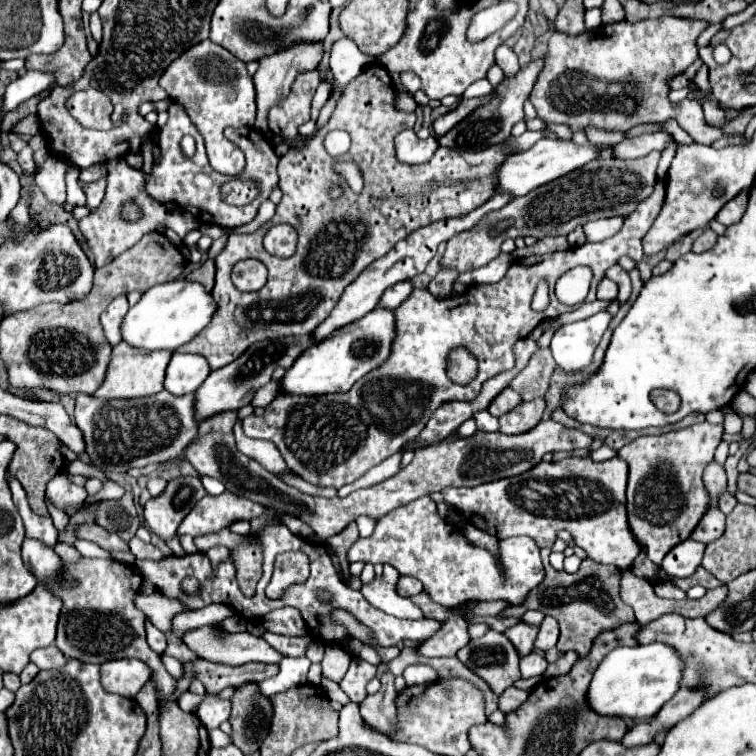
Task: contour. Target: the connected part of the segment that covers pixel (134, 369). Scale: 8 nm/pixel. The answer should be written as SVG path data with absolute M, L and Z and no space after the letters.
M121 341L117 347L113 347L105 379L103 379L101 387L93 393L93 397L99 397L99 399L139 399L139 397L157 395L159 391L163 391L163 377L165 377L165 367L167 367L169 359L171 359L171 353L167 353L167 351L135 349L135 347L129 347L125 341Z

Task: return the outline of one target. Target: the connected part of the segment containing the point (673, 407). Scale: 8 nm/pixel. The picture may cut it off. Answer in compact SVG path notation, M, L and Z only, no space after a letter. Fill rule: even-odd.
M655 389L650 394L650 399L653 401L653 405L665 413L673 413L677 411L677 407L681 405L679 403L679 395L675 391L665 391L665 389Z

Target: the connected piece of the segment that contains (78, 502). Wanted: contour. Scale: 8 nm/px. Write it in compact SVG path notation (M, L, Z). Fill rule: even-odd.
M65 469L47 483L47 499L49 499L49 503L55 505L57 509L61 509L63 513L67 513L69 517L73 517L83 507L85 497L87 497L85 487L73 485L67 479Z

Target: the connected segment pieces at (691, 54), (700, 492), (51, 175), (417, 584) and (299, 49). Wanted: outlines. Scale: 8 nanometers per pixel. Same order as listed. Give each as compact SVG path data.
M661 17L603 25L577 37L553 31L545 67L537 77L529 101L541 121L567 125L571 133L585 133L587 127L627 131L639 123L677 119L695 141L711 145L725 133L707 125L697 101L683 99L681 103L669 103L669 87L665 83L667 77L683 73L697 59L695 39L705 27L705 21Z
M709 421L669 431L663 435L643 435L619 449L619 457L629 465L627 485L627 513L629 527L637 541L647 547L647 555L653 563L673 549L677 543L689 539L691 531L699 523L709 505L709 495L703 487L703 473L713 453L721 443L723 427Z
M51 157L47 159L37 175L35 175L35 183L37 187L43 191L43 195L47 197L49 203L53 205L63 205L65 203L65 193L67 193L67 185L65 185L65 175L67 175L67 163Z
M400 576L397 584L396 590L403 595L403 597L409 597L409 595L415 595L423 589L423 583L419 579L413 579L409 576Z
M299 43L299 45L293 45L291 49L285 49L285 51L279 51L271 57L263 57L259 63L259 69L257 73L253 75L253 83L255 83L255 89L257 89L257 119L255 119L255 129L261 131L265 137L271 137L273 133L269 131L269 125L267 125L267 115L269 115L269 109L275 107L281 99L285 99L291 91L291 85L295 81L297 75L305 73L305 71L313 71L319 61L321 61L321 55L323 55L323 49L321 49L321 43Z

